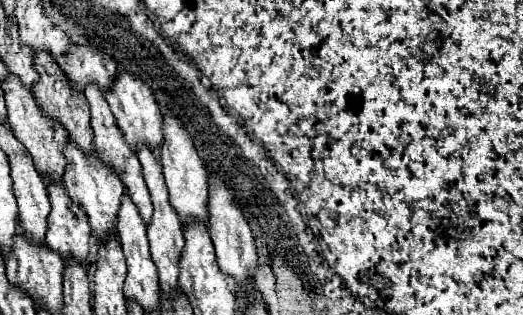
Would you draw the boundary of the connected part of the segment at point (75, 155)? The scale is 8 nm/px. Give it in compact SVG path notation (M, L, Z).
M68 142L66 150L64 150L64 156L68 160L68 166L66 166L66 172L64 172L64 188L70 196L70 200L76 202L86 212L90 228L92 228L92 236L102 246L116 232L116 218L118 218L118 210L122 206L124 186L118 180L118 176L114 174L114 170L108 170L96 154L86 156L74 144Z

